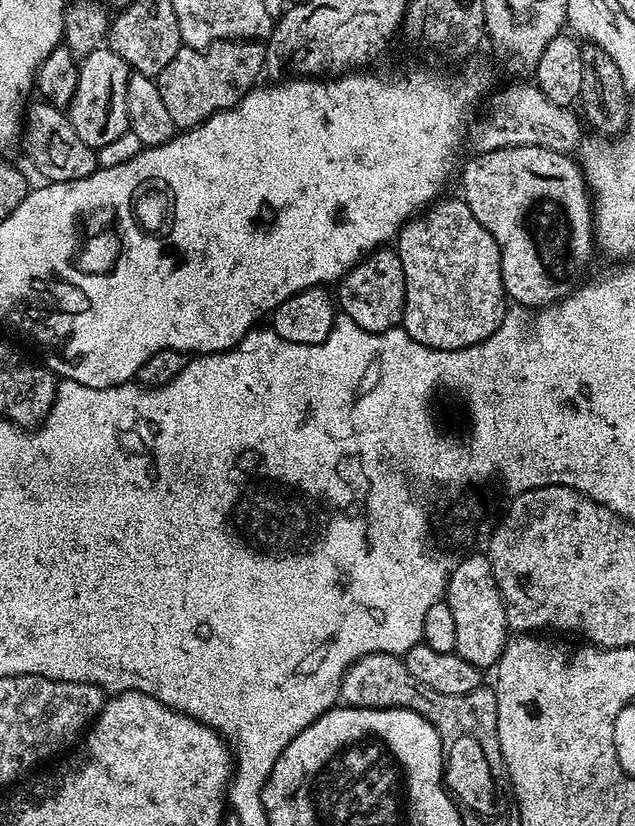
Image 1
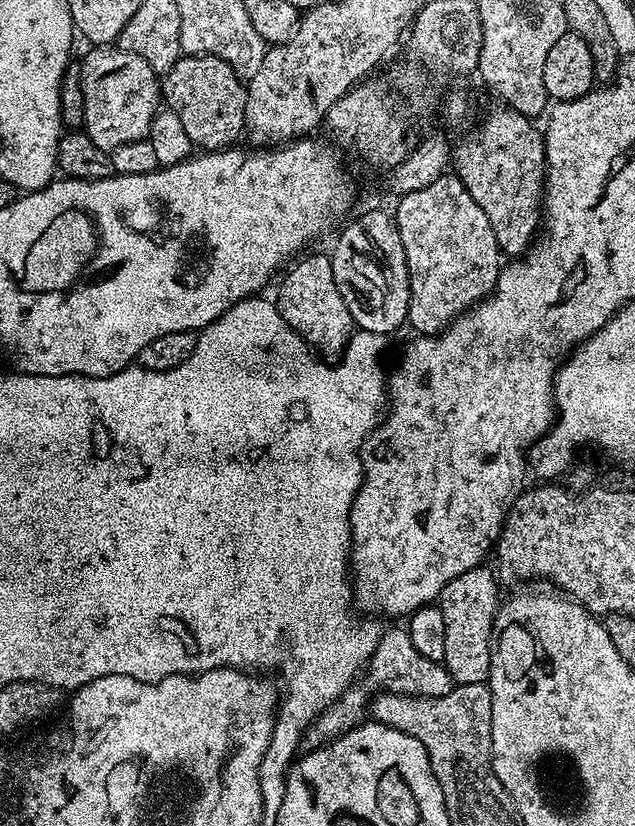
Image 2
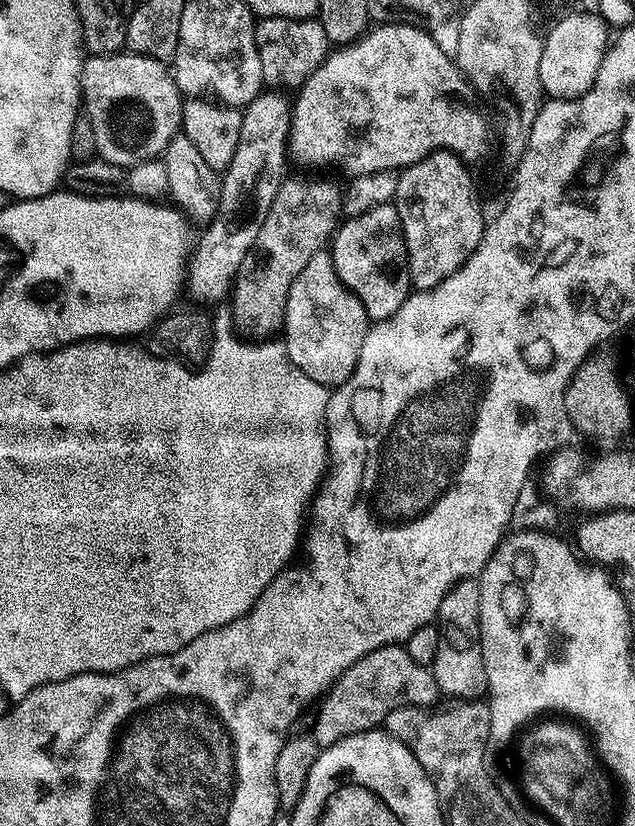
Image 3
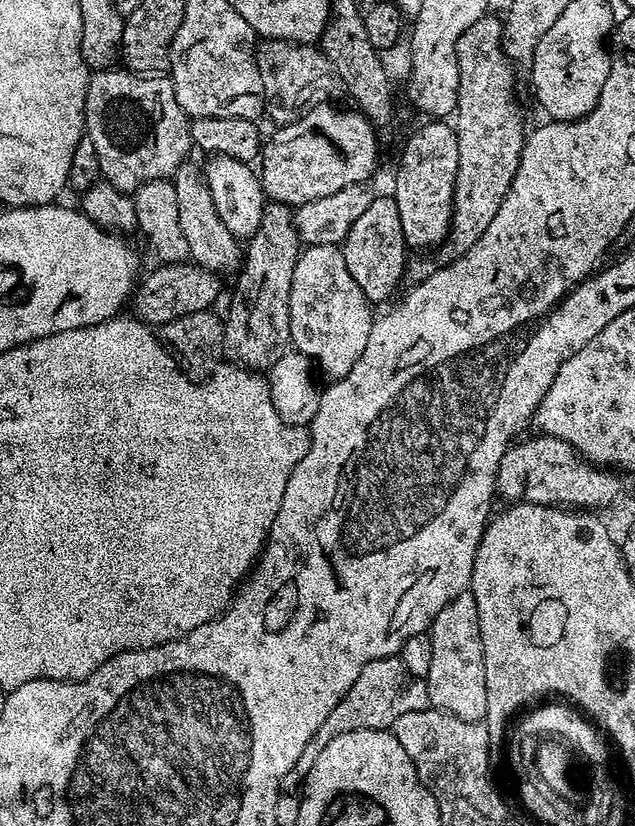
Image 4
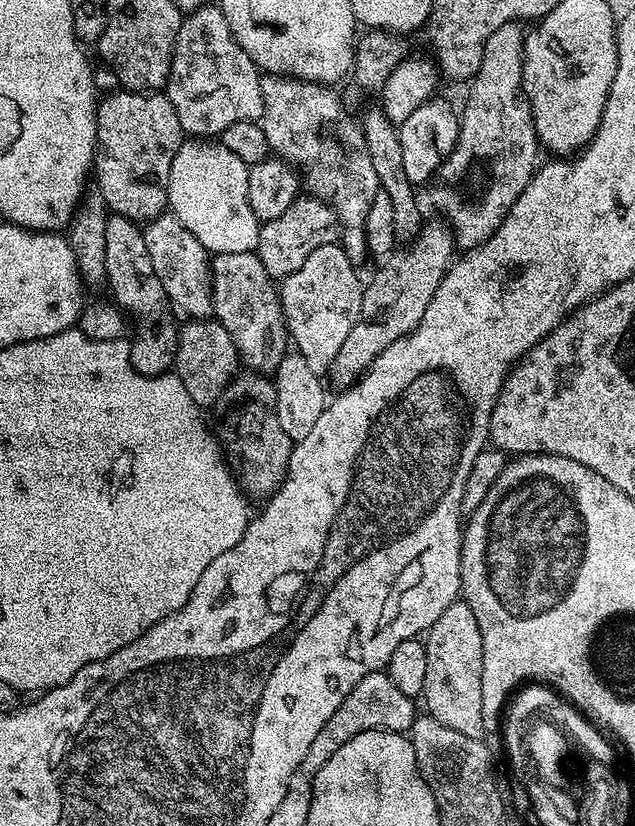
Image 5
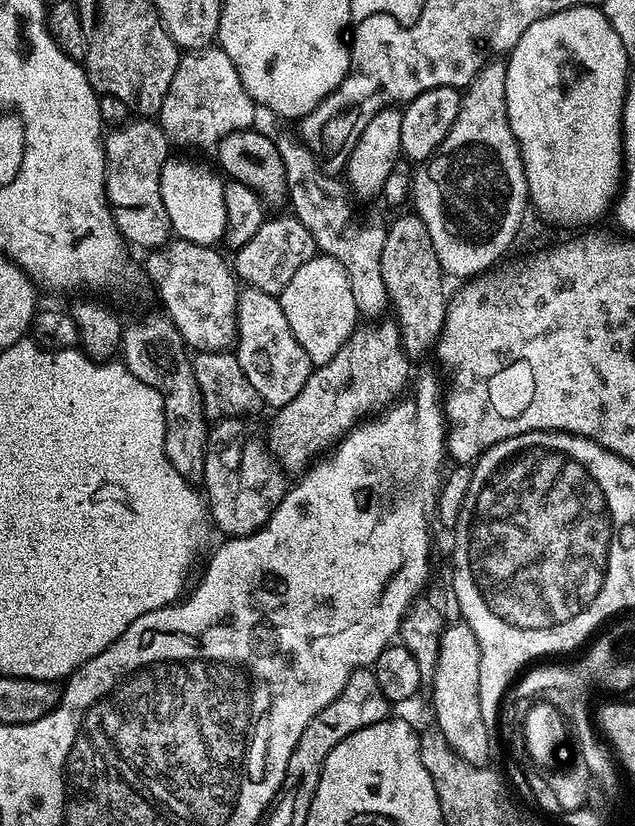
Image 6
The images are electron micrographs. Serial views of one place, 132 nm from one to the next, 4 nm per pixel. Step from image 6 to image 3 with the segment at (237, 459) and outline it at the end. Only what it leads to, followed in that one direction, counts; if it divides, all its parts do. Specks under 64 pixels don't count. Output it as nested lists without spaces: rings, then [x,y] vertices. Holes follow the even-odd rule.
[[[285,178],[278,194],[274,194],[274,202],[258,230],[258,238],[254,238],[254,246],[246,258],[242,258],[242,266],[232,281],[230,307],[241,329],[252,331],[249,333],[256,338],[281,331],[286,298],[294,278],[298,278],[306,262],[333,239],[345,204],[342,188],[332,180]]]

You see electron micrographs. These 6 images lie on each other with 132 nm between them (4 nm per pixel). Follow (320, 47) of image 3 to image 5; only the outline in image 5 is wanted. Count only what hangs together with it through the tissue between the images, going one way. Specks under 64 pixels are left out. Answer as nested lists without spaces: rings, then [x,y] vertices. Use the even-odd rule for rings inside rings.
[[[264,74],[260,78],[260,89],[264,95],[262,123],[269,149],[277,157],[293,165],[308,167],[302,184],[309,195],[329,202],[337,212],[341,226],[340,245],[346,250],[352,263],[360,264],[368,256],[369,248],[365,238],[365,221],[374,197],[380,190],[380,179],[366,147],[365,134],[361,123],[346,112],[341,100],[325,85],[301,82],[294,76]]]

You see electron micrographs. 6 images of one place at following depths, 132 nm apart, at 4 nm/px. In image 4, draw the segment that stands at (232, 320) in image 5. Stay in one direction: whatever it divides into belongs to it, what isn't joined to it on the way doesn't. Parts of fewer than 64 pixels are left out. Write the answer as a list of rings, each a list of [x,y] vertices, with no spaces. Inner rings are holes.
[[[186,162],[176,172],[174,183],[178,190],[178,223],[188,243],[191,263],[217,274],[235,273],[242,263],[242,244],[223,224],[215,209],[215,200],[205,179],[205,173]]]

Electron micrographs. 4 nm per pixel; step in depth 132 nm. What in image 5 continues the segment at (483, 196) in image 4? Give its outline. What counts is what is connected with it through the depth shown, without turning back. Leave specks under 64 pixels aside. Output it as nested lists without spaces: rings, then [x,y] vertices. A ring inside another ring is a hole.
[[[425,223],[409,244],[412,244],[409,248],[399,247],[393,251],[383,261],[385,264],[373,274],[372,281],[364,284],[360,317],[358,322],[354,322],[354,330],[346,334],[346,342],[342,342],[342,350],[338,350],[330,369],[336,390],[351,388],[384,353],[386,346],[410,335],[420,325],[426,306],[434,298],[445,272],[453,263],[454,237],[447,223]]]

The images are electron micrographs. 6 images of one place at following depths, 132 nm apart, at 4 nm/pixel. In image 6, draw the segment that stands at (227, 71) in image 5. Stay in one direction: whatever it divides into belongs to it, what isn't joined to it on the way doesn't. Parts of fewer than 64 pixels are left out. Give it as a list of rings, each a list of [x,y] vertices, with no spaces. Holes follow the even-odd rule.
[[[218,46],[194,48],[185,51],[178,62],[178,70],[174,70],[174,82],[170,82],[170,90],[166,90],[166,98],[162,102],[162,110],[158,113],[160,128],[173,145],[181,144],[184,148],[208,148],[219,144],[226,134],[243,132],[251,129],[256,120],[258,105],[252,95],[244,88],[242,78],[230,58]]]

